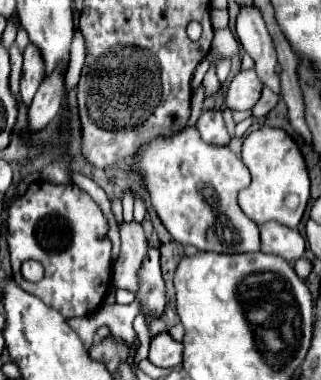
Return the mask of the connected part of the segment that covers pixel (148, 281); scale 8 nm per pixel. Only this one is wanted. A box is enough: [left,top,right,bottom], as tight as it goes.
[138,245,164,325]

